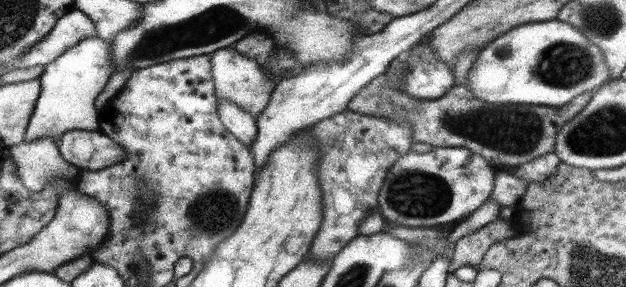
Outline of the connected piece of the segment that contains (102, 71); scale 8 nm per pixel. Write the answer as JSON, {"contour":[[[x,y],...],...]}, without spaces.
{"contour":[[[82,38],[74,47],[64,50],[58,59],[46,65],[38,83],[40,84],[40,92],[36,97],[33,111],[31,112],[28,126],[24,133],[24,142],[40,139],[41,136],[54,137],[57,140],[61,134],[74,127],[94,128],[98,124],[97,111],[94,109],[94,100],[100,94],[106,85],[111,72],[110,59],[108,59],[108,52],[110,52],[109,42],[97,38]]]}

